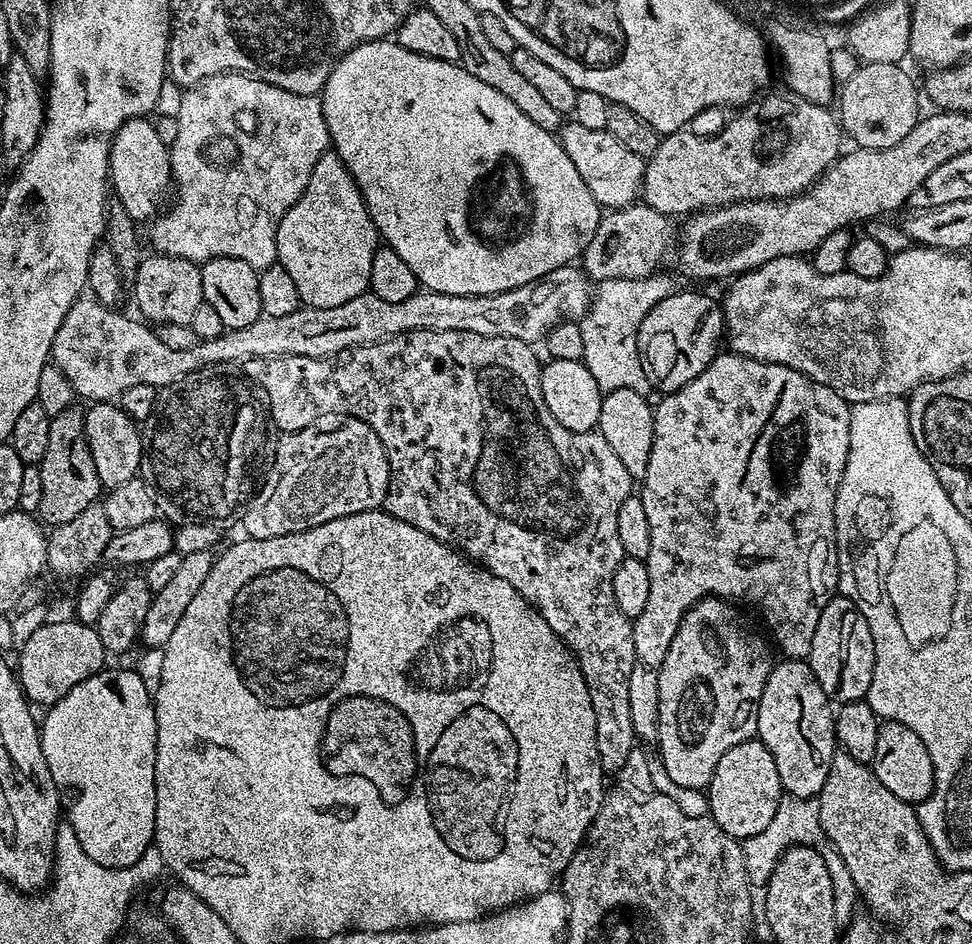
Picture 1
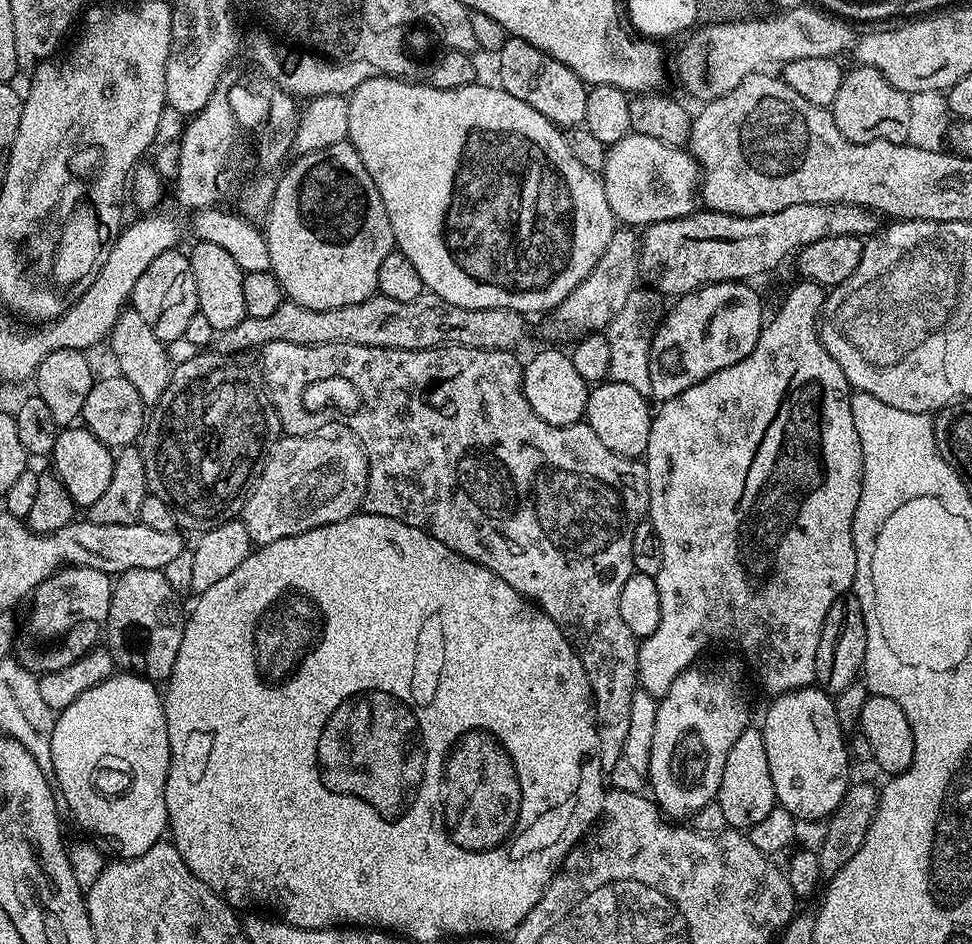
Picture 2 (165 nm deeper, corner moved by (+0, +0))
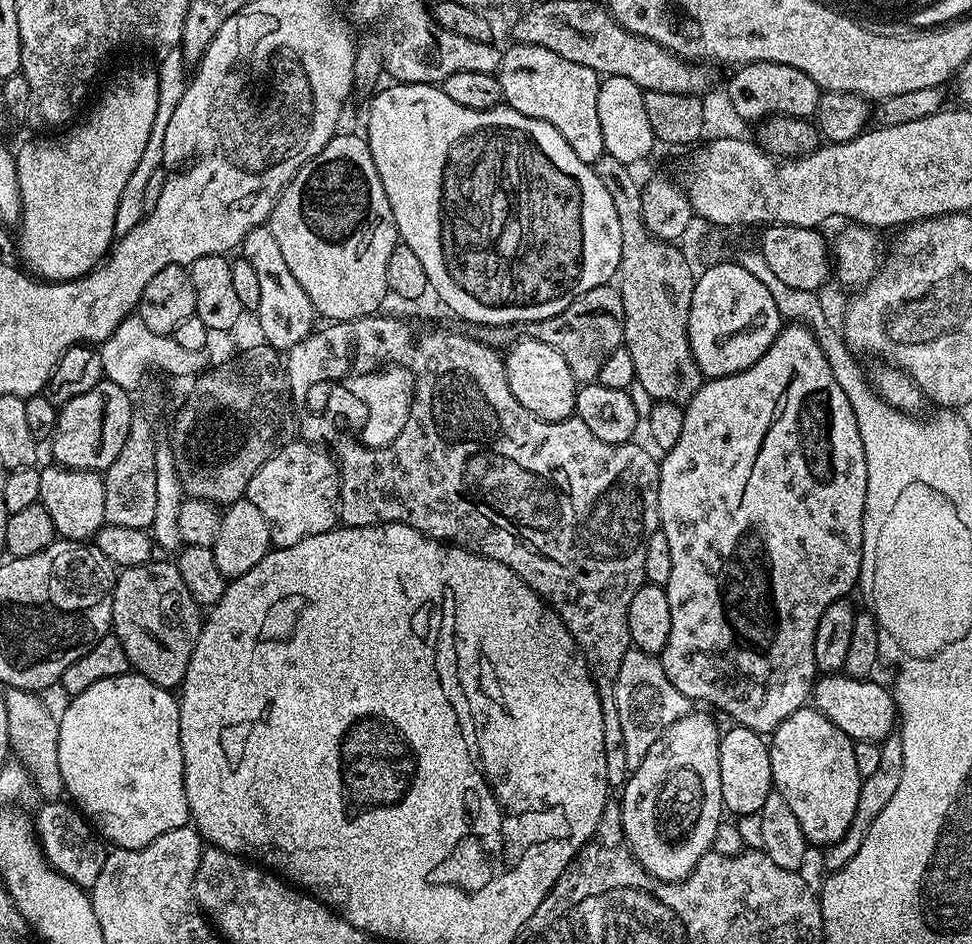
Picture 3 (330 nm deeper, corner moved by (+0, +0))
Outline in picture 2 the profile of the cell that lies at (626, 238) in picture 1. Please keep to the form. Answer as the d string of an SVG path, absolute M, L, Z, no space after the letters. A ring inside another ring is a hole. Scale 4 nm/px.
M803 204L786 206L774 214L761 216L731 216L725 212L697 210L690 216L663 220L649 224L643 229L640 240L639 279L644 280L649 289L661 292L664 296L679 298L707 284L721 284L727 280L737 282L755 281L755 276L763 272L772 272L784 259L791 257L800 249L810 246L810 242L822 242L827 236L858 236L867 238L877 231L877 217L859 204Z

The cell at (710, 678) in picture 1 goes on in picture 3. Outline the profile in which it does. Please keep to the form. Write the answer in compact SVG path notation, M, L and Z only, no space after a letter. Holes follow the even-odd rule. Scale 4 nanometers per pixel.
M696 710L688 711L685 716L677 718L677 720L660 735L660 740L654 742L654 746L650 746L650 750L646 750L646 758L642 758L640 765L634 769L622 785L624 797L619 797L618 803L620 806L620 821L622 822L622 830L624 831L624 841L628 843L628 848L632 851L632 856L654 878L667 880L669 882L684 880L694 870L694 866L698 866L698 862L703 856L707 854L707 852L712 851L712 843L716 837L716 831L722 827L722 821L725 819L723 816L726 816L726 809L722 802L722 774L718 766L721 735L722 728L719 728L706 713L696 712Z

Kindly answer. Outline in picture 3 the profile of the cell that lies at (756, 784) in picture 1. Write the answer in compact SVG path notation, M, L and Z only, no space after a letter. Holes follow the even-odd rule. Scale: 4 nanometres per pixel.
M732 726L720 737L718 766L722 774L722 802L729 813L736 818L759 814L766 798L773 792L772 771L770 770L769 741L761 733Z

